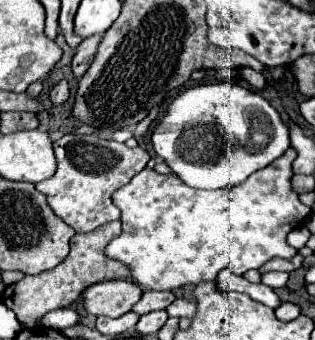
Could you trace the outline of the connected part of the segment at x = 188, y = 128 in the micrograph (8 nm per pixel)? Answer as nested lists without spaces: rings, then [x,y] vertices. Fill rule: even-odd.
[[[206,83],[180,93],[152,133],[158,157],[190,187],[238,185],[290,147],[290,129],[258,91],[234,83]]]

